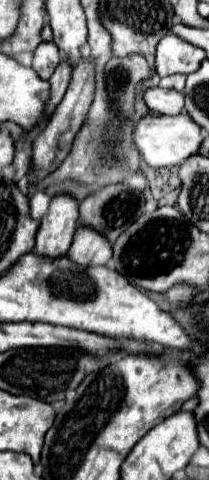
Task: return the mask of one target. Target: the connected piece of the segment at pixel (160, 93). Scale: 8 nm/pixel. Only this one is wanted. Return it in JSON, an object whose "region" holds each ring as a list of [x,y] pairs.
{"region":[[[151,87],[143,93],[145,105],[159,115],[179,115],[183,113],[183,93],[173,89]]]}

